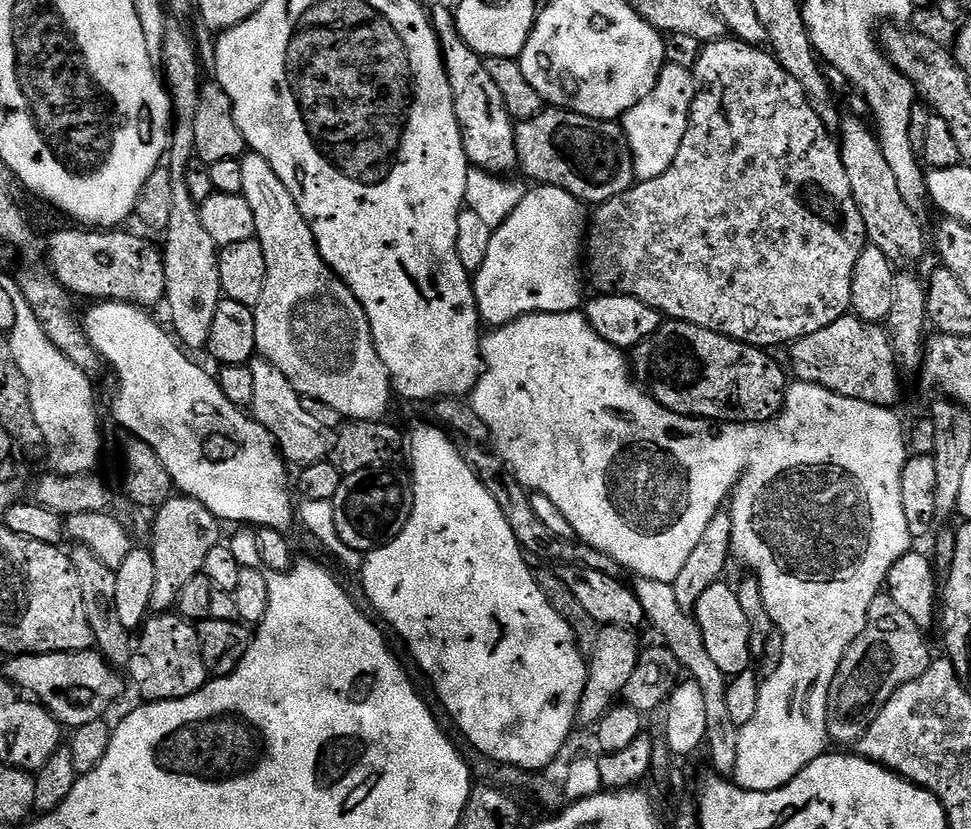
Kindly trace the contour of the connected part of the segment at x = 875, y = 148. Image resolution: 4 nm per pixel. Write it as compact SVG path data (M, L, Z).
M845 115L838 125L838 143L842 166L846 166L846 178L850 178L850 190L854 194L858 214L862 214L862 222L866 226L868 244L878 246L878 250L882 250L882 254L893 262L922 259L924 230L916 221L919 220L917 213L902 202L898 182L886 162L886 154L882 154L880 137L858 117Z

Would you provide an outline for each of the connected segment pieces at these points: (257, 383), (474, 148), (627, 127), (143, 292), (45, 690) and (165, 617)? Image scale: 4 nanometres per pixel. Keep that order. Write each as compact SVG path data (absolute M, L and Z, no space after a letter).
M253 359L250 367L254 374L251 415L265 430L272 433L285 461L292 466L303 466L325 459L330 452L330 436L316 425L315 418L304 409L305 401L292 388L291 382L266 359Z
M436 4L430 8L432 28L440 42L440 55L444 58L444 72L450 82L454 98L454 110L464 143L464 153L468 155L469 165L483 168L486 172L508 174L517 167L516 124L508 112L502 98L502 90L494 86L494 78L486 70L484 60L460 37L456 17L451 7Z
M665 63L655 86L630 111L624 113L622 127L628 136L632 161L636 163L637 181L658 178L670 170L688 129L688 115L692 113L696 90L696 81L689 69Z
M68 226L56 232L48 240L48 260L50 271L56 280L73 297L89 296L89 301L127 302L137 306L161 303L166 290L164 273L164 253L148 240L124 230L85 230L80 226Z
M97 650L86 652L29 652L22 656L12 656L9 664L2 672L3 679L15 684L21 692L41 703L53 718L65 729L75 730L78 726L86 726L86 722L94 722L107 717L112 703L120 696L124 684L120 676L108 665L108 660Z
M156 614L144 621L138 635L140 641L132 652L128 672L145 701L186 698L208 683L210 673L204 665L193 621L185 620L179 614Z

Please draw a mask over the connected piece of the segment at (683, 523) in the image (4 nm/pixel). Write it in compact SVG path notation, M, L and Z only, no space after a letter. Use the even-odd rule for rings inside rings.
M535 312L529 316L520 316L514 322L489 331L480 342L482 371L475 388L470 393L472 409L478 414L481 425L492 431L496 439L495 447L505 464L520 479L521 484L529 490L541 492L566 516L566 521L576 531L583 543L604 552L615 560L621 569L629 568L643 580L657 580L673 584L686 564L686 558L706 533L711 519L725 507L724 499L732 492L732 487L739 482L740 492L748 496L756 487L761 488L760 500L736 500L730 507L732 518L732 549L735 559L740 559L746 567L752 568L751 575L760 582L762 602L768 611L768 619L784 635L784 653L780 656L780 665L773 670L760 686L758 710L754 718L740 728L738 738L738 762L734 773L735 783L747 792L769 792L789 784L810 762L829 751L828 739L828 695L838 666L848 652L849 646L862 634L868 621L868 611L876 596L888 583L888 575L894 562L902 559L907 552L913 551L914 541L906 526L906 514L902 510L902 470L910 455L906 443L906 432L900 429L896 416L888 408L879 408L876 404L858 402L834 394L817 384L796 382L789 387L784 402L784 410L775 420L763 424L722 424L711 420L698 420L695 416L683 416L666 410L637 381L630 371L625 353L603 340L588 325L587 315L575 312ZM567 452L572 452L572 468L564 464L568 460Z

